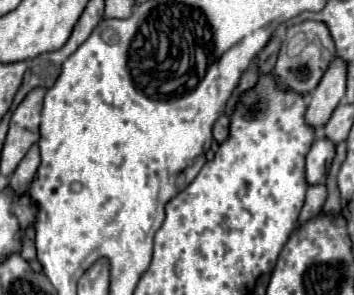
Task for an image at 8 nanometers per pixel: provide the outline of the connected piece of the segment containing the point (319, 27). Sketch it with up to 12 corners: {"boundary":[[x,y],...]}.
{"boundary":[[325,23],[287,29],[277,83],[311,93],[335,59]]}

